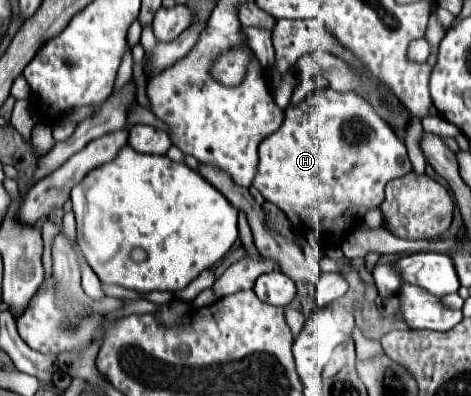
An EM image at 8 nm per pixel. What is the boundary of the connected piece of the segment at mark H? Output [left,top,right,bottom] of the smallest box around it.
[253,88,411,246]

